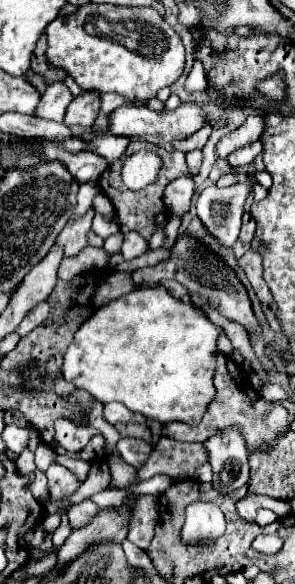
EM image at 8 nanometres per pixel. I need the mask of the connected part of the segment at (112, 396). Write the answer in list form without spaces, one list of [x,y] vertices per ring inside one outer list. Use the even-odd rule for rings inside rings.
[[[138,288],[98,308],[78,328],[72,344],[64,354],[62,374],[66,382],[74,384],[76,388],[88,390],[102,404],[122,402],[130,410],[140,412],[160,424],[188,422],[190,426],[196,426],[196,422],[200,422],[200,418],[204,416],[204,410],[208,410],[208,402],[212,402],[212,398],[216,396],[214,368],[218,338],[222,332],[224,328],[214,324],[204,310],[196,308],[190,300],[176,298],[168,288]]]

